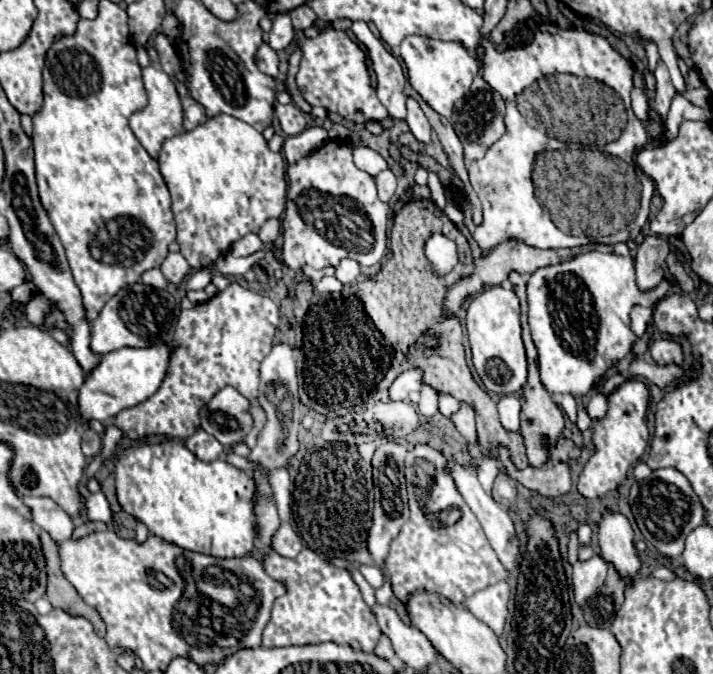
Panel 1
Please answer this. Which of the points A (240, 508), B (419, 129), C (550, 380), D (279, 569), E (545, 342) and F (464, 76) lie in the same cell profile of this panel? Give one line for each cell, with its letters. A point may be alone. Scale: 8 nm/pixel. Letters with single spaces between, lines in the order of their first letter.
A
B
C E
D
F

